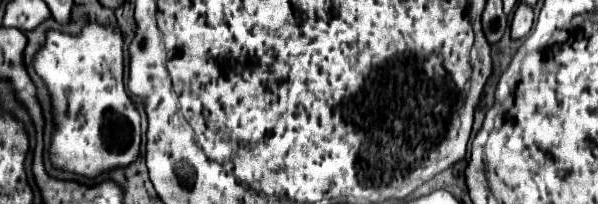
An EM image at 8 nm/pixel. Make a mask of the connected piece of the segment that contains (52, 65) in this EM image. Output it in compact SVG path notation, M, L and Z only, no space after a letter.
M87 24L79 38L49 30L45 46L35 56L35 70L49 84L57 108L57 126L51 142L51 160L55 166L75 174L97 176L99 172L117 166L129 166L137 158L141 144L141 116L123 86L123 38L117 28Z

